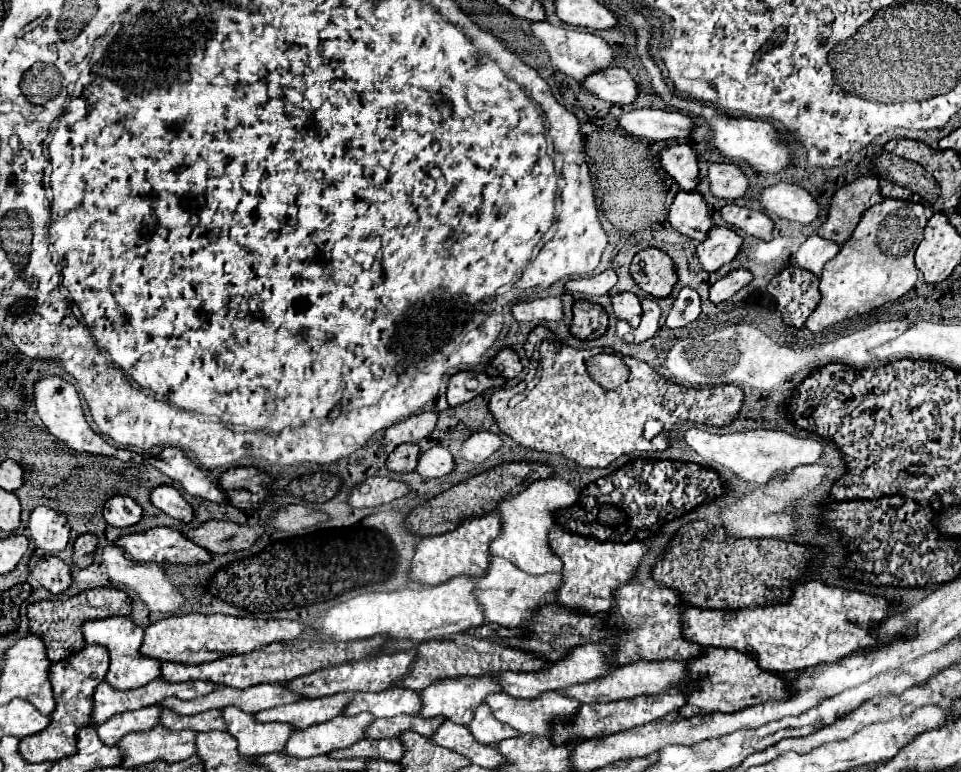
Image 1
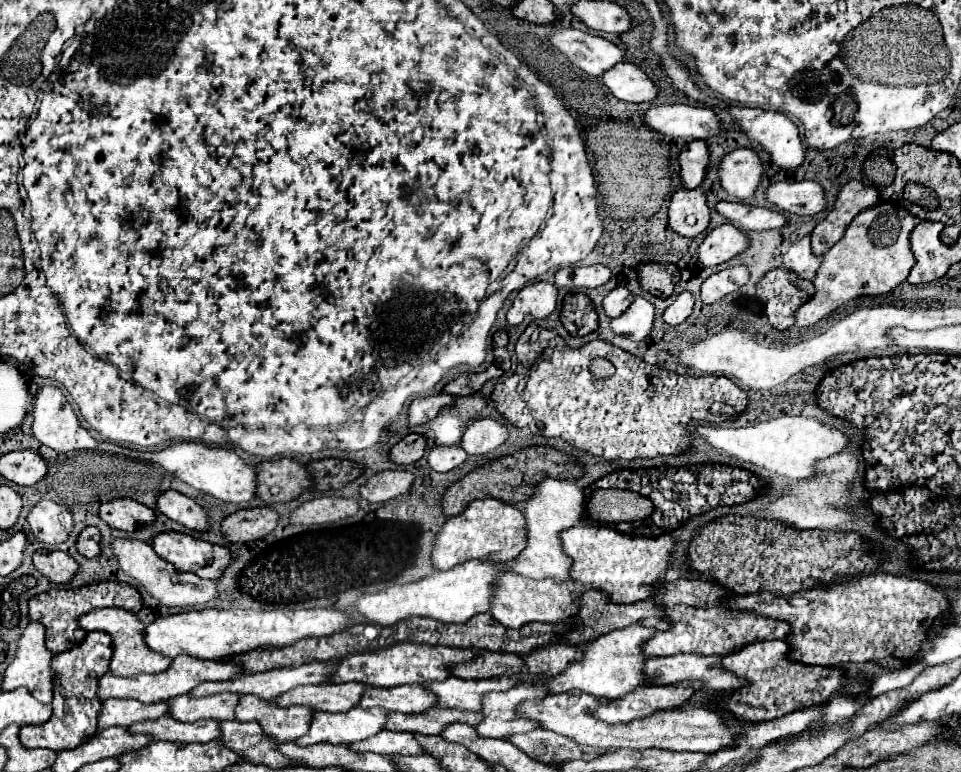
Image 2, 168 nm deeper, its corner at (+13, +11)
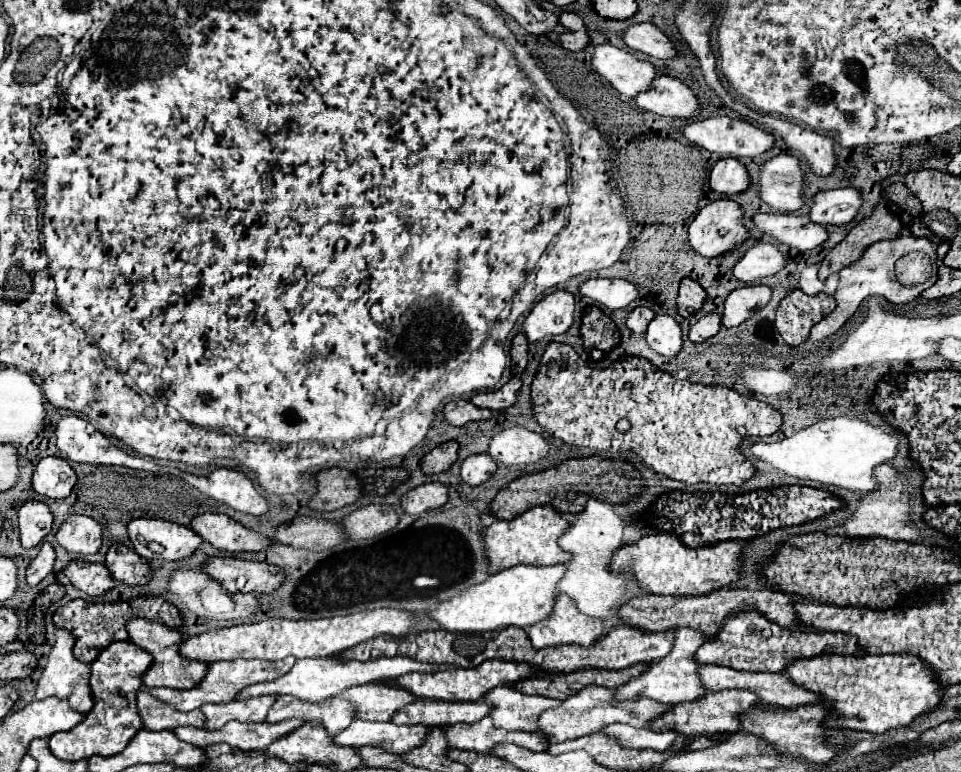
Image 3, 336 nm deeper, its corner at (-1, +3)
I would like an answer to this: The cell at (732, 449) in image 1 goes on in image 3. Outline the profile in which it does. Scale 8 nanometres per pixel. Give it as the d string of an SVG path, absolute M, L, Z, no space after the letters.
M836 417L836 419L824 419L818 421L798 433L794 433L788 439L764 443L756 441L752 443L752 453L756 459L770 463L772 467L784 471L790 477L796 477L800 481L812 481L822 485L832 485L848 491L872 491L876 487L872 469L878 463L884 463L896 455L898 441L890 437L886 431L868 425L860 419L850 417Z

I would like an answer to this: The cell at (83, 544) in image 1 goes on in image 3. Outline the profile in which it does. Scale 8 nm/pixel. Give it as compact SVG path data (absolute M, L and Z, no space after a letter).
M122 543L110 545L104 565L116 581L124 581L128 585L144 585L150 579L148 561L138 557L132 549L128 549Z

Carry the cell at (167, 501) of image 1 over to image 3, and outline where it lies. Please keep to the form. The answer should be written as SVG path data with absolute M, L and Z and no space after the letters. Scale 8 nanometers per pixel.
M200 513L190 521L190 527L204 541L228 553L264 551L270 543L268 537L242 527L240 523L222 513Z

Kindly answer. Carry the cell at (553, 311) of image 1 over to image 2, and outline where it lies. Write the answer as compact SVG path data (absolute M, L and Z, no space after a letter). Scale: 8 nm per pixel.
M540 281L526 285L514 299L508 309L508 325L518 325L524 321L524 315L532 315L534 319L546 319L556 307L558 289L552 283Z

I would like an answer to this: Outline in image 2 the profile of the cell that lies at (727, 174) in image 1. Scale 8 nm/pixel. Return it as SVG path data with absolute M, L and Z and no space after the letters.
M736 149L722 159L720 181L722 187L738 201L752 201L762 183L764 165L756 151Z

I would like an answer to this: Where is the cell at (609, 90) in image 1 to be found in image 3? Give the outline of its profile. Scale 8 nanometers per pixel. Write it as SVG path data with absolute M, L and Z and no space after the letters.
M658 75L654 77L650 89L636 95L636 103L648 103L648 109L656 115L666 117L692 117L700 111L696 95L678 79Z

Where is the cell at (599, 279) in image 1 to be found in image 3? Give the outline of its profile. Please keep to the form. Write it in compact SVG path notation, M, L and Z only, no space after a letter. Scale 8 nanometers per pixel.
M596 277L596 279L588 279L580 285L580 295L592 297L610 309L620 309L620 307L630 305L636 299L638 291L626 279L620 279L620 277L600 279L600 277Z

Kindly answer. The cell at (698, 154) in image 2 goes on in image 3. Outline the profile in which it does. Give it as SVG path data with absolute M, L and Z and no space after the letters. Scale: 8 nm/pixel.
M718 159L708 177L710 189L716 193L740 193L744 191L750 181L746 167L738 159Z

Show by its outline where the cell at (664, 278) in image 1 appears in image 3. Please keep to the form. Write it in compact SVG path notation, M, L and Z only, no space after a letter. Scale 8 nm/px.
M690 277L682 279L680 293L678 293L678 313L682 317L690 317L692 313L696 313L702 307L704 299L706 299L706 291L696 279Z

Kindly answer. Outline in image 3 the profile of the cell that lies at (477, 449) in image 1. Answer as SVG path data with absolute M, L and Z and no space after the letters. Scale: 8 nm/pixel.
M508 427L496 433L486 451L496 463L524 465L548 455L548 441L524 427Z

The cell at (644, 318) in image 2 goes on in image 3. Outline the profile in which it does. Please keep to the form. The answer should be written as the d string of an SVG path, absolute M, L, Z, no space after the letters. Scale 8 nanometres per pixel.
M662 313L650 321L644 333L644 341L652 351L664 357L674 357L682 347L682 329L674 317Z

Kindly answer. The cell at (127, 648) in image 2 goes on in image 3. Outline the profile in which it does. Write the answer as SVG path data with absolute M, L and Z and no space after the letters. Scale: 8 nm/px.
M130 619L126 623L128 631L128 641L132 641L136 647L148 651L154 661L148 667L148 671L142 675L142 685L146 687L172 687L172 689L190 689L194 687L204 675L208 663L198 663L198 661L188 661L178 655L178 643L182 641L182 635L176 629L170 629L162 623L156 621L146 621L146 619Z

